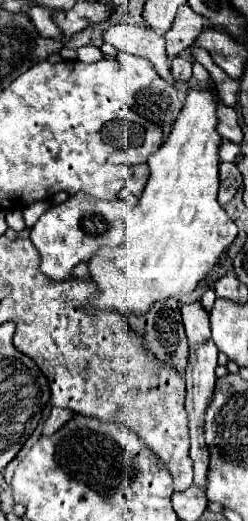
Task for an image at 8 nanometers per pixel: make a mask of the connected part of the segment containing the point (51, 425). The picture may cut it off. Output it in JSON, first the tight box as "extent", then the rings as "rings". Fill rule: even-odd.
{"extent":[44,408,72,436],"rings":[[[52,408],[50,418],[44,424],[44,436],[52,436],[54,432],[58,432],[58,428],[62,428],[68,420],[72,420],[72,412],[64,410],[64,408]]]}

